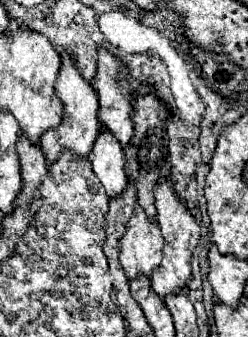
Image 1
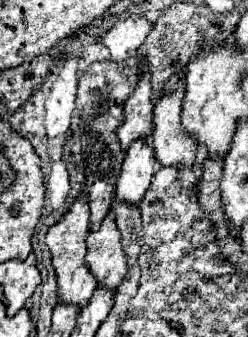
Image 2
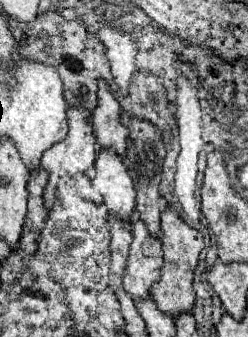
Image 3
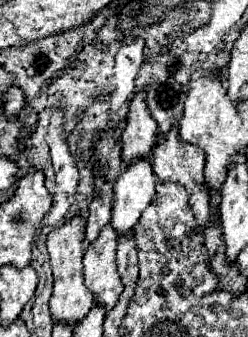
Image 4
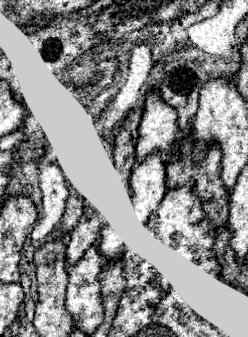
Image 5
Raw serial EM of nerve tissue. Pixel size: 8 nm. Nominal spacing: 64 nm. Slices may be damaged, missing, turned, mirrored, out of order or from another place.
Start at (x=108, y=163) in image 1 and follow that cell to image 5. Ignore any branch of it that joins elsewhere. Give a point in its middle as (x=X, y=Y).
(x=148, y=182)

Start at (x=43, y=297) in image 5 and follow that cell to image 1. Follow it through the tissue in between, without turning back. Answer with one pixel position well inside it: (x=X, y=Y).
(x=180, y=234)

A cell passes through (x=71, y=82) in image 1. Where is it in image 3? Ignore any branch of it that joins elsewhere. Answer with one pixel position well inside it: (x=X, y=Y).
(x=75, y=155)

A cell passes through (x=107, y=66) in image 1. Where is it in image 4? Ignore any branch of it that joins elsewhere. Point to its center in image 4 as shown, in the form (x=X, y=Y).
(x=140, y=138)

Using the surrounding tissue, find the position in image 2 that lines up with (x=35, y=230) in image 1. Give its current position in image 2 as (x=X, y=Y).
(x=212, y=230)

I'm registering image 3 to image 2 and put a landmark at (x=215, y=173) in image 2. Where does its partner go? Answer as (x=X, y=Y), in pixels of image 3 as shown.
(x=32, y=173)

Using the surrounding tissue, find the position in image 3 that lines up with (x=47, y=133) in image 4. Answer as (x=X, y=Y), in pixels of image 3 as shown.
(x=200, y=133)

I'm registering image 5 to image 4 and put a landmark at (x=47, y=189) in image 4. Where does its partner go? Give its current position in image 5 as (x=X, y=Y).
(x=31, y=204)

